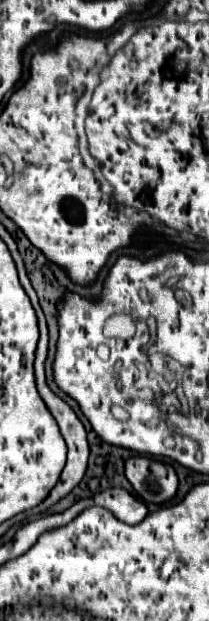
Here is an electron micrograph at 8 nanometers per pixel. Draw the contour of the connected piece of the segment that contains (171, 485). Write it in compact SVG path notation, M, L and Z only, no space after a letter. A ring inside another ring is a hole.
M142 455L128 457L124 463L124 473L134 491L148 503L164 503L172 499L178 489L178 477L172 465L166 463L166 477L154 477L150 471L150 459Z

